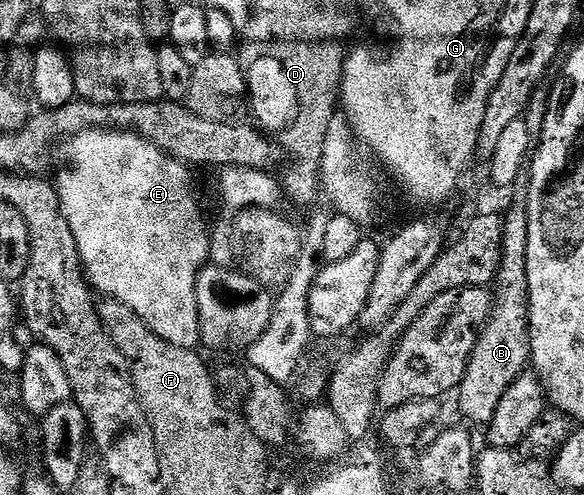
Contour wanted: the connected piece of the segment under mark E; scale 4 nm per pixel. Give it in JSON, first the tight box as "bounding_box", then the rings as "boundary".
{"bounding_box":[54,127,212,349],"boundary":[[[107,127],[84,129],[81,133],[72,134],[71,137],[67,138],[66,143],[59,146],[59,149],[60,161],[64,166],[57,171],[56,177],[54,176],[56,194],[60,200],[62,215],[66,219],[66,223],[70,223],[70,231],[74,231],[74,239],[80,252],[80,264],[89,286],[97,294],[104,293],[100,295],[130,307],[130,311],[134,311],[134,315],[138,315],[138,319],[142,319],[146,323],[149,331],[158,335],[166,343],[183,349],[196,349],[201,342],[198,303],[195,301],[195,283],[201,269],[209,264],[212,238],[210,228],[208,229],[207,223],[204,222],[204,213],[200,210],[200,201],[196,198],[196,185],[192,182],[193,170],[182,161],[172,160],[167,153],[161,152],[156,145],[151,145],[145,137],[122,129]]]}

